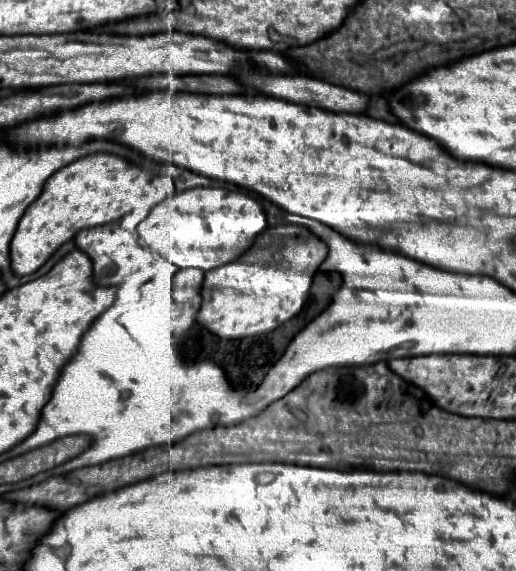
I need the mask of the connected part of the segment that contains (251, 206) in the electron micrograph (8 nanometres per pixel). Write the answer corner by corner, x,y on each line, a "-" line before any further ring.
188,189
182,193
174,193
160,201
144,221
138,225
138,241
144,249
154,251
174,263
178,269
200,269
200,271
210,271
220,265
226,265
240,257
246,249
256,240
256,235
260,235
266,229
266,215
260,207
258,201
254,201
250,195
240,193
240,191
226,191
226,189

